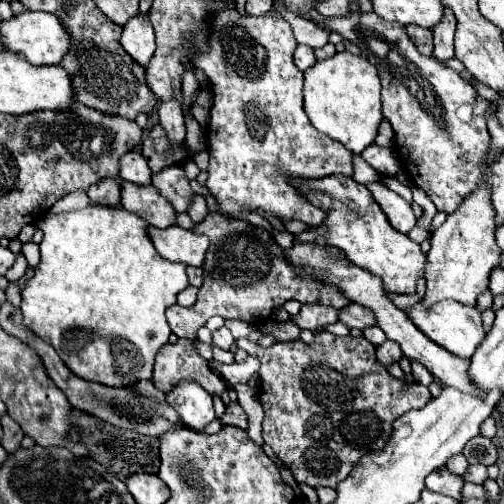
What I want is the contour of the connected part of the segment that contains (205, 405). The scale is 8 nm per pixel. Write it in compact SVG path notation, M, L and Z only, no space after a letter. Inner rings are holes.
M181 380L175 384L175 388L165 394L165 400L177 410L183 424L191 430L203 430L215 420L211 394L191 380Z

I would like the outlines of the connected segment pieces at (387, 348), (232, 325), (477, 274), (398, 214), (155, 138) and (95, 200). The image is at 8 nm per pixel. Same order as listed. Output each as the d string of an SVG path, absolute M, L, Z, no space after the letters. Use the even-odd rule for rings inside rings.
M385 340L381 346L377 346L377 362L381 366L391 366L399 360L401 360L401 352L399 352L399 346L395 342Z
M225 320L225 326L231 330L233 338L239 340L239 338L247 338L251 330L255 330L255 326L247 324L247 322L241 322L241 320Z
M479 184L447 220L433 230L431 250L427 254L427 294L425 304L431 306L443 298L453 298L465 306L475 306L477 296L487 292L489 276L499 268L501 250L495 244L495 210L491 204L491 188Z
M373 182L367 188L373 194L375 202L381 206L381 210L385 212L385 216L389 218L389 222L395 230L407 234L415 226L417 218L415 218L411 204L407 200L403 200L399 194L385 188L381 182Z
M155 124L153 130L149 132L147 140L143 140L141 154L145 156L151 172L155 174L155 172L163 170L165 166L183 164L183 160L185 160L185 146L171 148L161 124Z
M111 178L111 180L101 180L99 184L91 186L87 196L91 200L91 204L99 204L99 206L119 206L121 200L121 188L119 188L121 178Z

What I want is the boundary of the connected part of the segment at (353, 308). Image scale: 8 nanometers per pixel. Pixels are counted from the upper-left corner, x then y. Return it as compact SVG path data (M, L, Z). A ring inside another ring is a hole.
M351 302L339 310L339 322L343 322L349 328L365 330L369 326L375 326L375 316L371 316L369 308L363 308L361 304Z

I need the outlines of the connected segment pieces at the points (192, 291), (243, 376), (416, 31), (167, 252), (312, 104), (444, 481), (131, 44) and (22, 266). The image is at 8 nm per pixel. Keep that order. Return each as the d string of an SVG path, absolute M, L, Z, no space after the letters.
M191 285L188 286L178 294L177 303L184 307L192 306L196 302L198 291L198 288Z
M249 356L243 364L221 364L217 360L211 360L209 366L213 368L213 372L227 384L227 386L235 386L239 382L247 382L253 374L257 374L259 370L259 362Z
M415 24L405 26L405 30L407 30L407 36L411 38L411 42L415 44L415 48L423 56L433 56L433 36L431 36L431 30L415 26Z
M149 226L147 234L159 256L165 260L187 266L201 266L205 260L205 252L209 248L207 236L193 234L191 230L183 230L179 226L169 226L163 230Z
M341 52L305 70L303 96L305 96L305 112L311 124L319 132L331 136L335 142L341 142L353 154L361 154L367 146L375 142L377 128L383 118L379 92L381 84L377 68L369 64L369 60L363 56Z
M441 468L441 470L431 472L431 474L427 476L425 484L427 484L429 490L439 492L439 494L445 494L445 496L449 496L449 498L453 498L453 500L459 500L459 498L461 498L463 478L451 474L447 468Z
M137 14L123 26L121 46L141 66L149 64L149 60L155 52L155 34L153 34L151 22L147 20L147 14Z
M17 254L17 262L15 262L15 264L13 264L13 268L5 274L5 278L7 278L9 282L19 280L19 278L25 274L25 270L27 270L27 260L25 260L21 254Z

